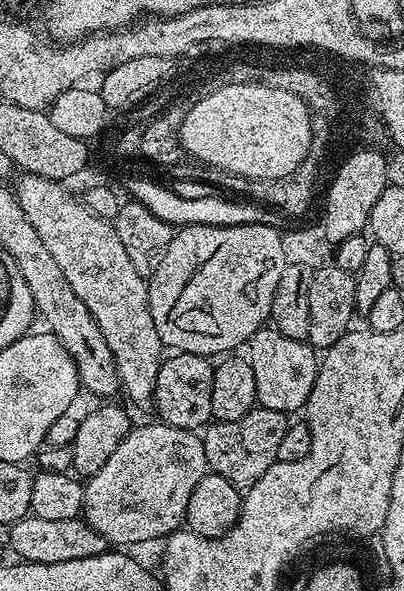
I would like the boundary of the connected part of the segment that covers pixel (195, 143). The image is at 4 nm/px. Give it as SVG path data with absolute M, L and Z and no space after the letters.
M234 87L225 89L225 93L217 93L217 97L209 97L209 101L201 101L197 109L193 109L193 117L183 119L181 127L181 145L190 158L194 157L202 166L210 166L220 170L222 174L233 174L237 177L247 177L251 180L277 180L277 173L289 173L301 156L305 153L305 145L309 145L309 121L305 121L305 109L301 109L301 101L293 101L289 93L273 93L273 89L257 89L255 87Z

